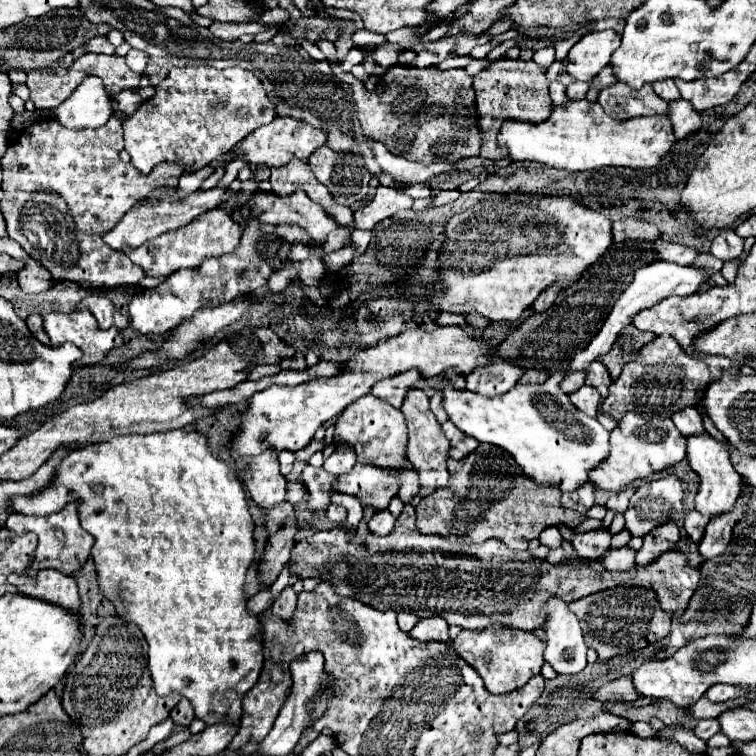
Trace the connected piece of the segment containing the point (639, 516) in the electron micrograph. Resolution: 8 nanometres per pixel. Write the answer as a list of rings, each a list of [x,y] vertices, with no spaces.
[[[674,474],[644,482],[630,498],[630,506],[624,514],[626,528],[634,536],[646,536],[646,532],[672,522],[676,514],[684,512],[684,498],[684,482]]]

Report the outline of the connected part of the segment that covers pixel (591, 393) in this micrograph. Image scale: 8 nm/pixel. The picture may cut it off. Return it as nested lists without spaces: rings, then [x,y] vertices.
[[[582,386],[582,388],[578,388],[576,392],[570,394],[570,400],[586,416],[596,416],[598,404],[600,404],[600,394],[594,386]]]

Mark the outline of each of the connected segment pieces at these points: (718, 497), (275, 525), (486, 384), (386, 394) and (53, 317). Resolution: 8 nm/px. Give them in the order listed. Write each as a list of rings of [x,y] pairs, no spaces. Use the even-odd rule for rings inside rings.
[[[710,434],[690,436],[688,438],[688,462],[690,462],[690,468],[700,476],[700,490],[696,494],[696,510],[700,514],[706,514],[708,518],[730,512],[740,494],[742,476],[730,464],[730,456],[726,448],[722,448],[722,444],[718,444]]]
[[[288,502],[288,504],[278,504],[274,506],[272,510],[268,510],[268,514],[264,516],[264,524],[266,528],[276,534],[280,530],[280,526],[284,526],[286,518],[296,518],[296,524],[298,524],[298,530],[300,530],[300,520],[298,520],[298,514],[294,510],[294,506]]]
[[[502,360],[488,366],[478,366],[466,376],[466,388],[484,396],[508,392],[524,374],[524,368],[514,360]]]
[[[406,370],[406,372],[400,372],[398,376],[394,378],[386,378],[386,380],[380,380],[378,384],[374,384],[372,388],[372,394],[390,402],[392,406],[400,408],[402,402],[404,402],[404,396],[410,388],[414,388],[414,384],[422,378],[422,374],[418,370]]]
[[[88,308],[74,312],[48,312],[42,316],[44,330],[54,348],[72,342],[82,350],[82,364],[100,364],[104,352],[122,344],[120,330],[100,330]]]

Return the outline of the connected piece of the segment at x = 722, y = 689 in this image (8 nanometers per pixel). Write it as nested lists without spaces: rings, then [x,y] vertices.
[[[714,684],[708,692],[706,692],[706,698],[710,702],[724,702],[724,700],[730,700],[730,698],[736,698],[736,696],[744,696],[746,690],[740,688],[740,686],[732,686],[732,684]]]

